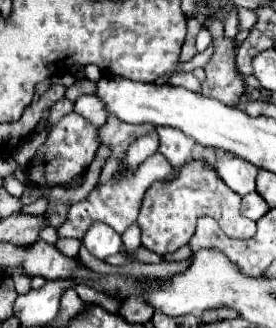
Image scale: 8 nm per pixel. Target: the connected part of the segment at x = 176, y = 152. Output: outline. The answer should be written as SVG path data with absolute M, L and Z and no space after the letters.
M160 126L156 132L160 136L158 152L162 152L174 168L180 168L184 162L188 162L188 158L192 154L192 148L194 148L192 138L188 138L180 130L166 128L166 126Z

